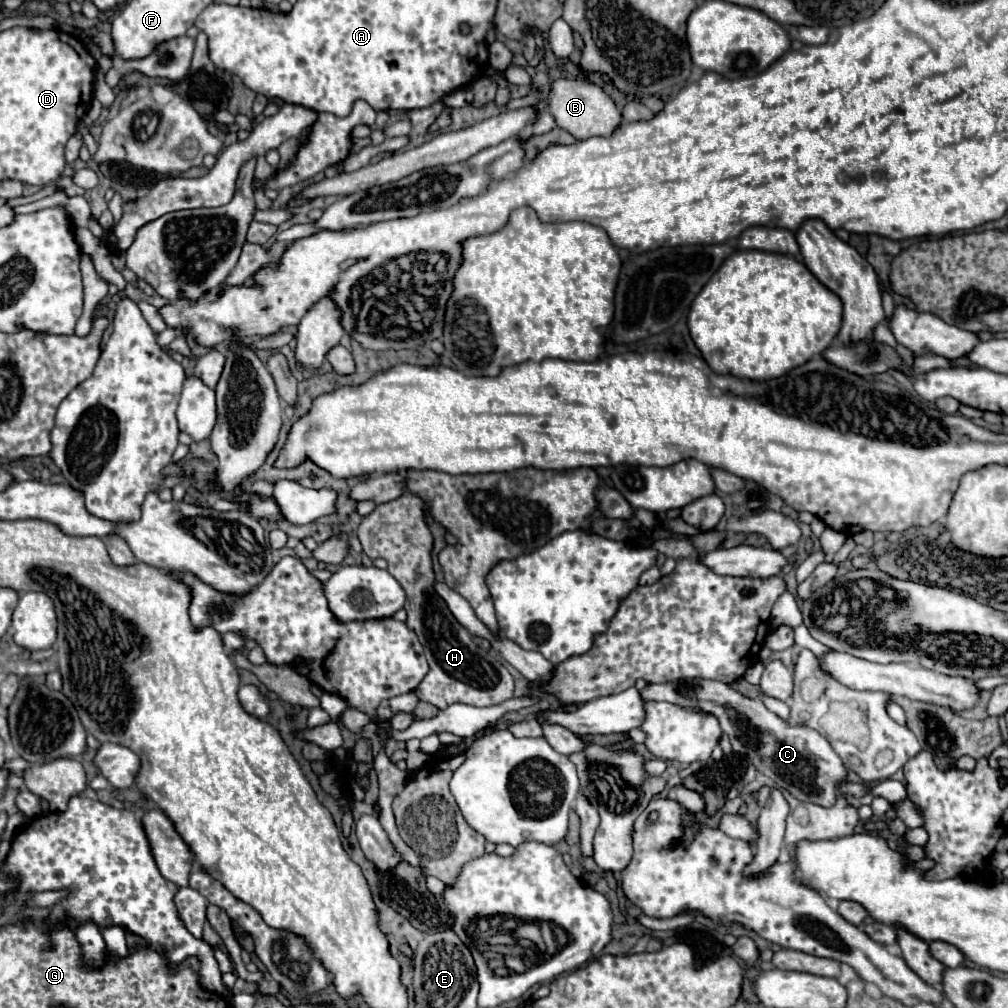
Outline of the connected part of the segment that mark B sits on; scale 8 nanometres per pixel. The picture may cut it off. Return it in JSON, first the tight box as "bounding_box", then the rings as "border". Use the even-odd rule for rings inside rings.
{"bounding_box":[548,81,622,141],"border":[[[554,81],[550,87],[548,111],[554,115],[556,123],[564,131],[570,131],[570,135],[574,135],[578,141],[590,137],[610,137],[622,125],[622,113],[616,109],[614,101],[598,85],[586,81]]]}

